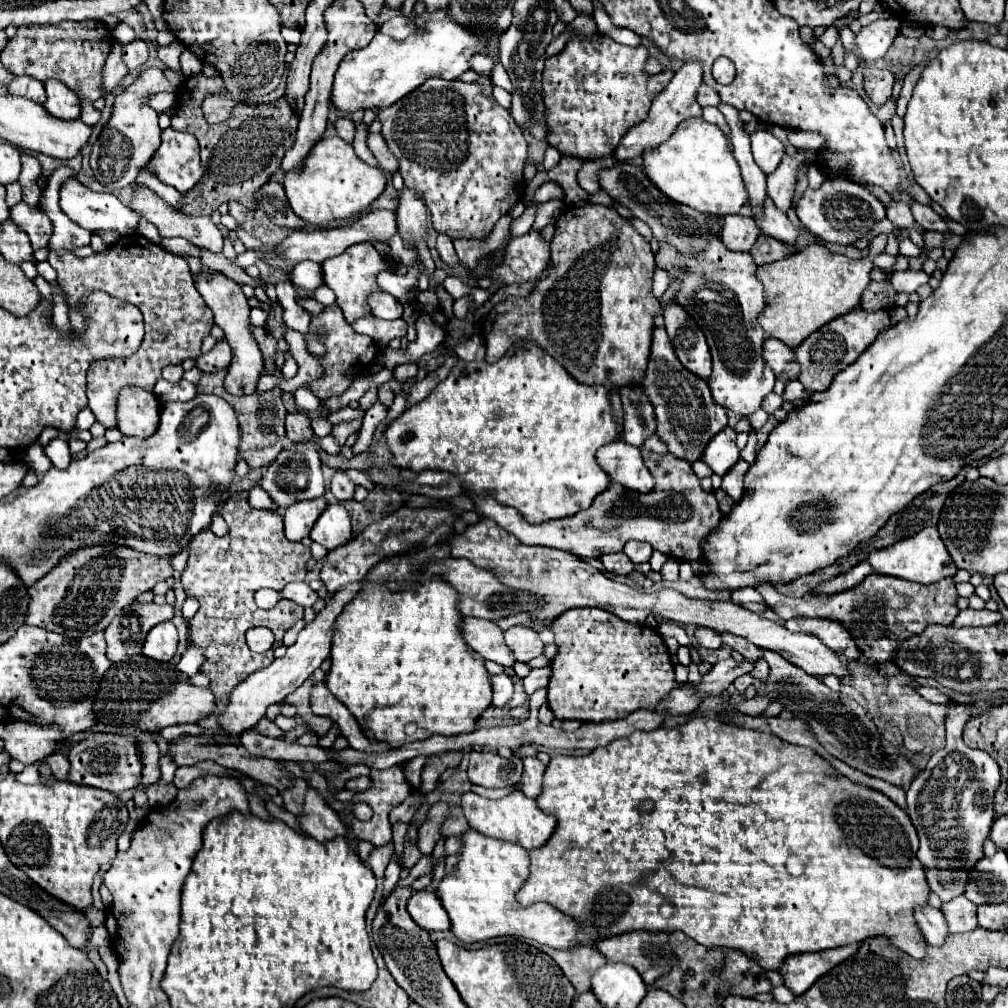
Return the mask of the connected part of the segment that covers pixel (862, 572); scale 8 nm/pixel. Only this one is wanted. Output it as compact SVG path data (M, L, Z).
M865 560L865 562L857 564L855 568L851 568L849 572L839 574L837 578L833 578L833 580L829 580L829 582L821 582L821 586L817 586L817 590L813 590L813 592L815 592L815 594L825 594L825 596L845 592L845 590L849 590L849 588L855 588L861 580L865 580L869 572L871 572L871 566L869 566L869 562Z

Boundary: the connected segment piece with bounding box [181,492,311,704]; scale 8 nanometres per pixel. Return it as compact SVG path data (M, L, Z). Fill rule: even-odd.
M237 492L237 494L233 494L229 500L225 500L225 502L223 502L223 506L221 506L221 516L223 516L223 518L225 518L225 522L227 522L229 532L227 532L223 538L219 538L219 536L215 536L211 530L203 530L203 532L199 532L199 534L191 540L189 560L187 560L187 568L185 568L185 570L183 570L183 574L181 574L181 584L183 584L183 588L185 588L185 594L187 594L187 596L191 596L191 598L195 598L195 600L199 602L199 610L197 610L197 614L193 616L193 620L191 620L191 628L189 628L189 642L193 642L193 644L197 644L197 646L201 646L201 648L203 648L203 652L205 652L205 664L201 666L201 672L205 672L205 674L211 678L211 686L209 686L209 688L213 690L213 694L215 694L217 702L227 704L229 694L233 692L233 686L237 686L237 682L243 682L249 674L253 674L253 670L261 670L265 664L269 664L269 662L271 662L271 656L273 656L273 648L277 648L277 646L281 646L281 644L283 644L283 632L285 632L287 628L291 628L297 620L301 620L301 618L303 618L303 608L301 608L301 606L297 606L297 604L293 604L293 602L289 602L289 600L279 600L279 604L277 604L273 610L263 612L261 608L257 608L257 604L255 604L255 600L253 600L255 590L257 590L259 586L273 588L273 590L283 590L283 588L285 588L285 584L289 584L291 580L305 580L305 574L307 574L307 570L305 570L305 562L311 558L311 550L309 550L307 546L303 546L301 542L291 542L291 540L287 540L287 538L285 538L285 534L283 534L283 522L281 522L281 516L279 516L277 512L273 512L273 510L257 510L257 508L251 508L251 506L249 506L249 502L247 502L247 492ZM253 626L267 626L267 628L275 634L275 644L273 644L273 648L271 648L267 654L257 654L257 652L251 652L251 650L249 650L249 646L245 644L245 632L247 632L249 628L253 628Z

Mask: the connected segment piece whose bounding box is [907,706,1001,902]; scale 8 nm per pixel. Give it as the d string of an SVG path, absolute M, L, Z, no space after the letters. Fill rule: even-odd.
M955 706L949 714L947 726L947 744L937 750L925 770L921 770L911 788L907 790L907 806L909 818L917 828L921 846L917 850L917 858L925 868L925 876L929 888L943 900L951 900L959 896L965 888L967 874L947 874L949 870L969 872L973 864L983 858L983 840L989 836L995 812L993 812L993 796L997 786L1001 784L1001 772L997 762L983 750L975 750L965 746L961 740L963 724L971 716L967 706Z

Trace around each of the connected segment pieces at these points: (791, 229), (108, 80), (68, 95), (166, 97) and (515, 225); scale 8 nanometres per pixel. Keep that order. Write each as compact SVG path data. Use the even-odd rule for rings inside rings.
M769 198L765 202L765 216L763 216L763 222L761 222L761 230L767 236L777 238L779 242L795 242L795 238L797 238L795 226L789 222L785 212L781 212L773 206L773 202Z
M115 42L113 52L109 54L107 64L103 68L103 90L107 94L111 94L117 88L117 84L123 80L123 76L127 74L127 68L121 60L121 52L123 52L123 46L119 42Z
M45 82L45 90L47 90L47 100L43 104L43 108L61 120L75 120L79 118L79 98L77 94L73 94L63 82Z
M171 90L171 92L159 92L159 94L151 96L149 106L153 106L153 110L157 110L157 112L167 112L167 110L171 110L175 106L175 100L177 100L175 90Z
M531 204L531 206L525 208L525 214L521 214L521 218L513 218L513 222L511 222L511 238L525 234L533 224L535 214L537 214L537 204Z

